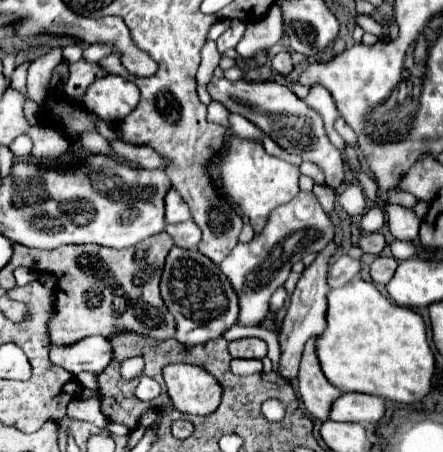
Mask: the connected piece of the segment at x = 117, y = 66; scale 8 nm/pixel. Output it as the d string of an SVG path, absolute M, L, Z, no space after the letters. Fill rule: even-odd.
M112 53L112 55L108 55L106 59L102 59L100 65L102 65L108 73L117 72L117 74L122 76L122 61L120 61L120 55L118 55L118 53Z

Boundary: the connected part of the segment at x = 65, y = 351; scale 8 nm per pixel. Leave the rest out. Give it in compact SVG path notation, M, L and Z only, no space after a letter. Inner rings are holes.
M84 337L82 341L64 347L50 343L48 353L54 365L66 369L72 375L80 375L84 371L100 373L112 359L112 347L104 337Z

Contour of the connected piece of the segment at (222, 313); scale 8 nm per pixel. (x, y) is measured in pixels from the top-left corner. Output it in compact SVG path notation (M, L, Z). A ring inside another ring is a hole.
M172 247L166 265L162 271L160 293L166 309L174 315L176 321L176 339L184 345L204 343L208 339L216 339L236 323L238 317L238 297L224 277L220 267L204 257L200 251Z

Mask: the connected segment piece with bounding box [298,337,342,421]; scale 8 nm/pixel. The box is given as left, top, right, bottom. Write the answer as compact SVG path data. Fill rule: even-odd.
M312 337L304 347L300 373L298 373L298 391L306 411L316 419L326 421L330 405L342 395L342 391L336 389L330 381L326 381L316 357L314 343L316 343L316 337Z

